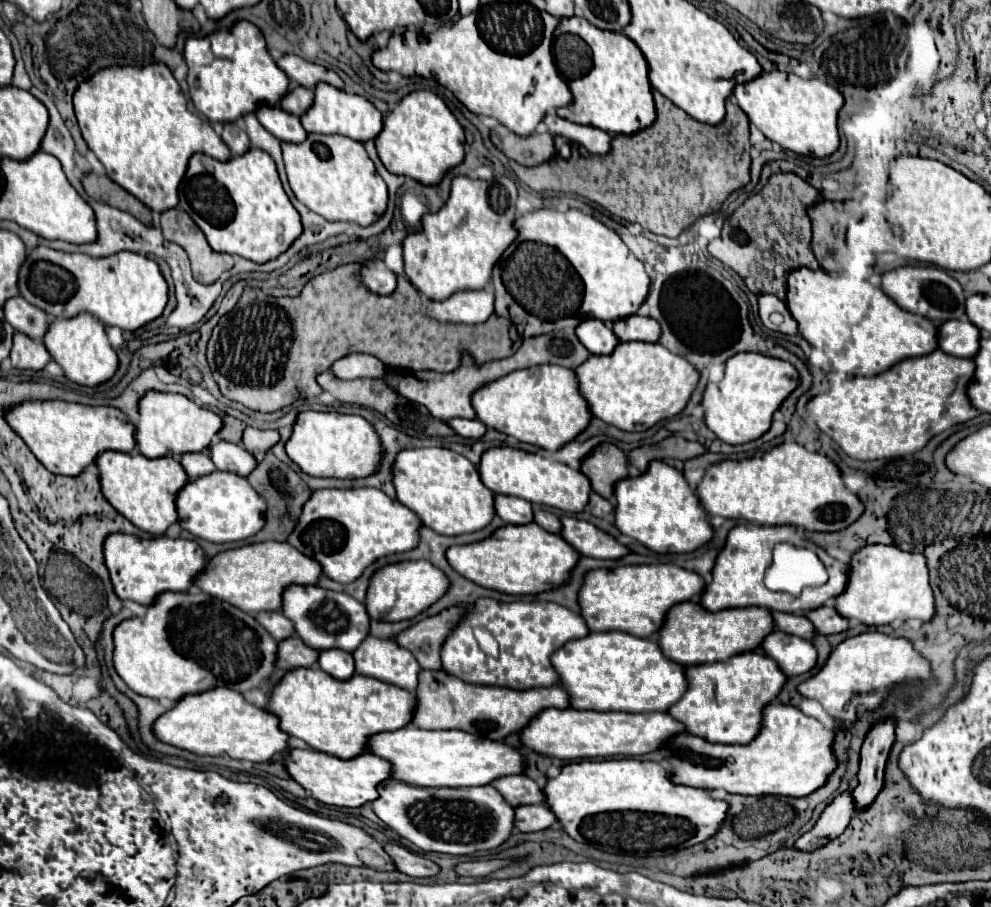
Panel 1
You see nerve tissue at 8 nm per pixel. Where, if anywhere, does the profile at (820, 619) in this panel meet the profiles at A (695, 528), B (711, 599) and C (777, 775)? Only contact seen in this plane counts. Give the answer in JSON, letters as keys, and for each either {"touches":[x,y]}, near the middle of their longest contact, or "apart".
{"A":"apart","B":{"touches":[815,609]},"C":"apart"}

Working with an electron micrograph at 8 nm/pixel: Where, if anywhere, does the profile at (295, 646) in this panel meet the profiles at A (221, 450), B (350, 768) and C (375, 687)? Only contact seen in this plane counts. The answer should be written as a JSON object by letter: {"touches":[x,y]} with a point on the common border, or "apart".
{"A":"apart","B":"apart","C":{"touches":[301,667]}}

